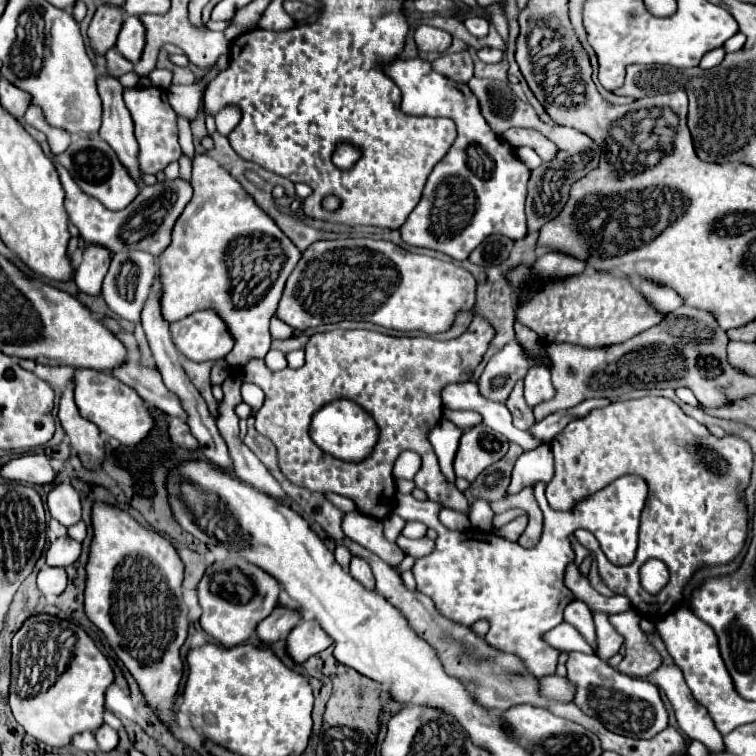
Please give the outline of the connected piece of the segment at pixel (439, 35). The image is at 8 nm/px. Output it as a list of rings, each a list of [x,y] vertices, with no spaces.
[[[418,25],[416,29],[416,45],[420,51],[446,51],[452,43],[452,35],[448,31],[430,27],[430,25]]]

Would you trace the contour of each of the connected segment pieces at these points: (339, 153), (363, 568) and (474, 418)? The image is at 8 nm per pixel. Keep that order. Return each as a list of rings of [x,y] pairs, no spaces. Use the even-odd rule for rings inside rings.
[[[344,143],[344,145],[340,145],[340,147],[336,149],[336,153],[334,153],[332,159],[334,159],[334,163],[338,165],[338,169],[350,169],[350,167],[358,161],[358,157],[360,157],[360,151],[358,151],[356,147]]]
[[[352,557],[350,561],[350,575],[360,581],[364,587],[368,589],[374,589],[374,577],[372,577],[372,571],[370,571],[370,565],[360,559],[360,557]]]
[[[444,409],[444,417],[448,417],[448,421],[452,421],[454,425],[458,425],[460,429],[468,429],[472,425],[478,425],[482,421],[482,417],[474,411],[452,411],[452,409]]]

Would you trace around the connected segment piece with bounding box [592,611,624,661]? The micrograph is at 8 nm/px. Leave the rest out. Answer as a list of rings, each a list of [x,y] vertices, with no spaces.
[[[592,611],[594,617],[595,631],[597,635],[596,655],[600,655],[604,661],[608,661],[612,655],[616,655],[624,643],[624,637],[610,625],[608,613]]]

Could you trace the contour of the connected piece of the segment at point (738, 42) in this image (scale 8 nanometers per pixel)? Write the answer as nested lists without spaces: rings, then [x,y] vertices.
[[[738,32],[736,35],[732,36],[728,41],[726,41],[723,45],[726,53],[731,53],[738,51],[745,44],[746,37],[744,34]]]

